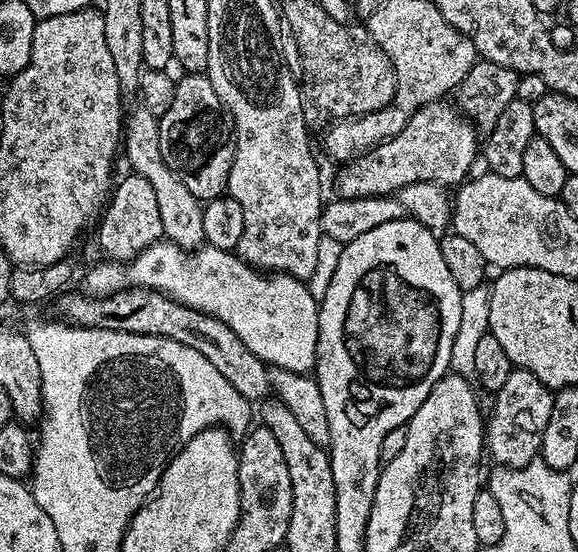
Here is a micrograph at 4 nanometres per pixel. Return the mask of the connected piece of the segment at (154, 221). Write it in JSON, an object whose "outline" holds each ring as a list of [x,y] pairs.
{"outline":[[[126,173],[119,183],[117,180],[113,184],[108,202],[97,223],[98,247],[106,254],[103,256],[110,261],[135,259],[141,251],[163,238],[160,208],[156,206],[156,192],[145,177],[133,173]]]}

